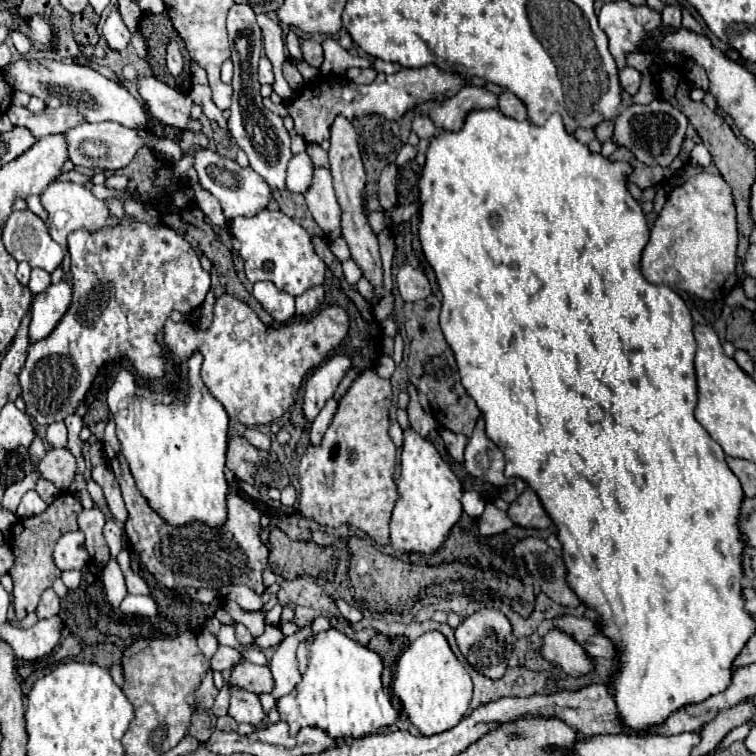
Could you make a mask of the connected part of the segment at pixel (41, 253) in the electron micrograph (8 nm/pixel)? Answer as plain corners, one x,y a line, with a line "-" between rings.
14,210
4,226
4,246
6,250
18,260
26,260
30,262
32,268
42,268
46,272
54,272
62,260
64,260
64,248
60,244
56,244
48,232
48,226
30,210

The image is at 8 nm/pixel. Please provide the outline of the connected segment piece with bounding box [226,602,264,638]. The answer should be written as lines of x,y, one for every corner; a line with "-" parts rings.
228,602
226,610
234,618
234,622
244,624
254,638
258,638
264,632
264,612
246,612
236,602

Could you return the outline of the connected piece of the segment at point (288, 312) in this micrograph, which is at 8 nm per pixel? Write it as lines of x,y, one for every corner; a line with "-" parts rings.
256,282
252,296
276,322
288,322
294,318
294,298
280,292
272,282

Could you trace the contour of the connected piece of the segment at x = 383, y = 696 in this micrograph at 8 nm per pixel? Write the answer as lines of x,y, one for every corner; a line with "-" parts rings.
330,628
316,634
312,644
300,644
298,662
302,674
300,684
278,700
278,714
290,726
292,736
300,728
312,726
336,740
360,738
388,728
398,720
400,711
393,707
390,694
382,688
382,660
374,650

